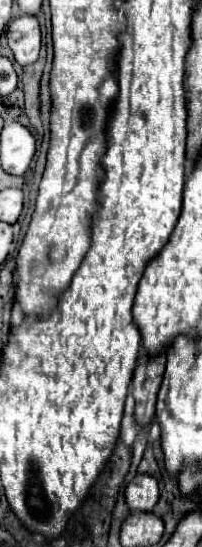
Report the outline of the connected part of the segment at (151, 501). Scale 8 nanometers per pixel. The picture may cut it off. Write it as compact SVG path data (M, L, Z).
M149 473L137 475L127 485L125 497L131 511L151 511L159 501L159 481Z

